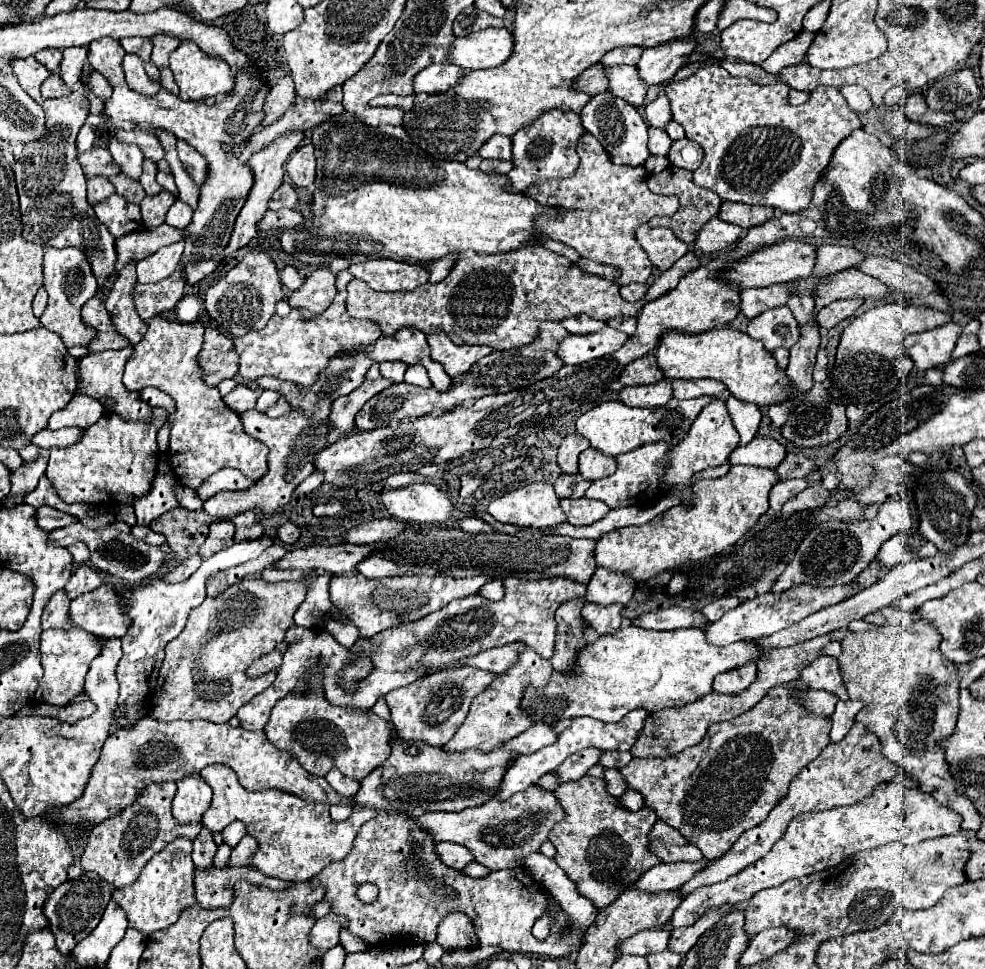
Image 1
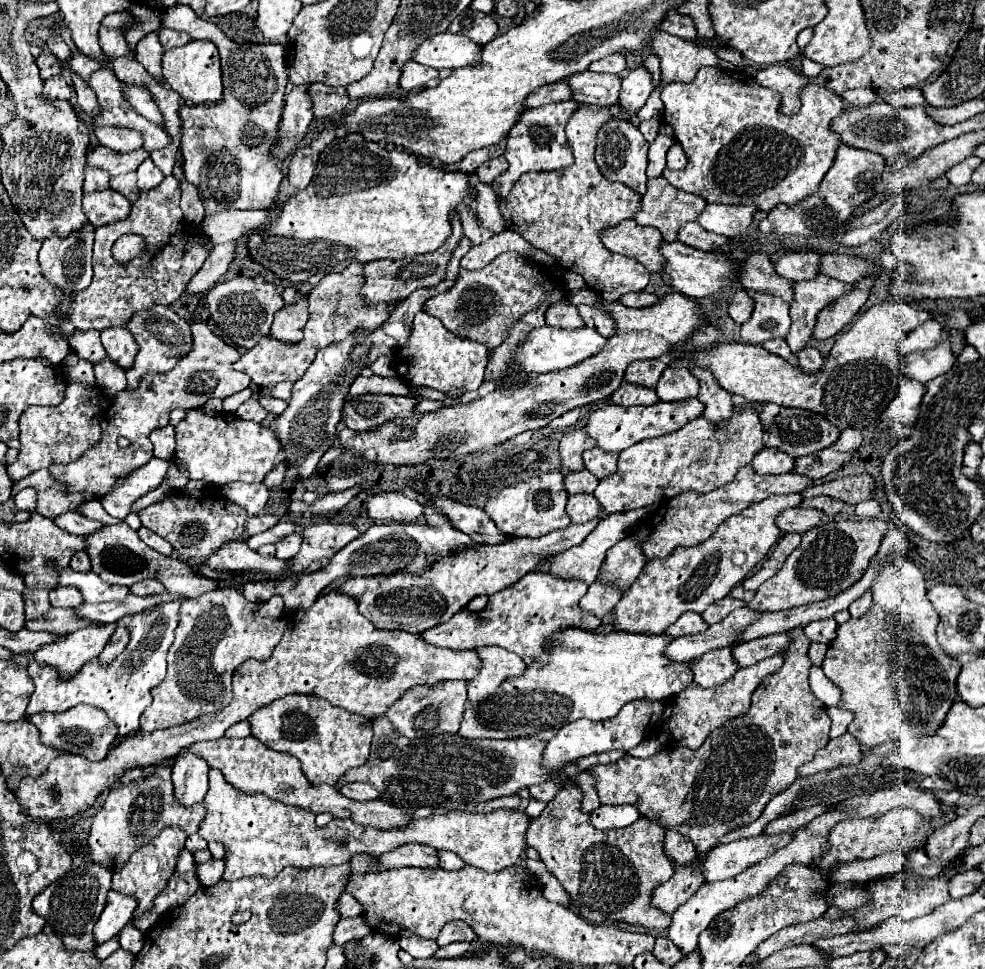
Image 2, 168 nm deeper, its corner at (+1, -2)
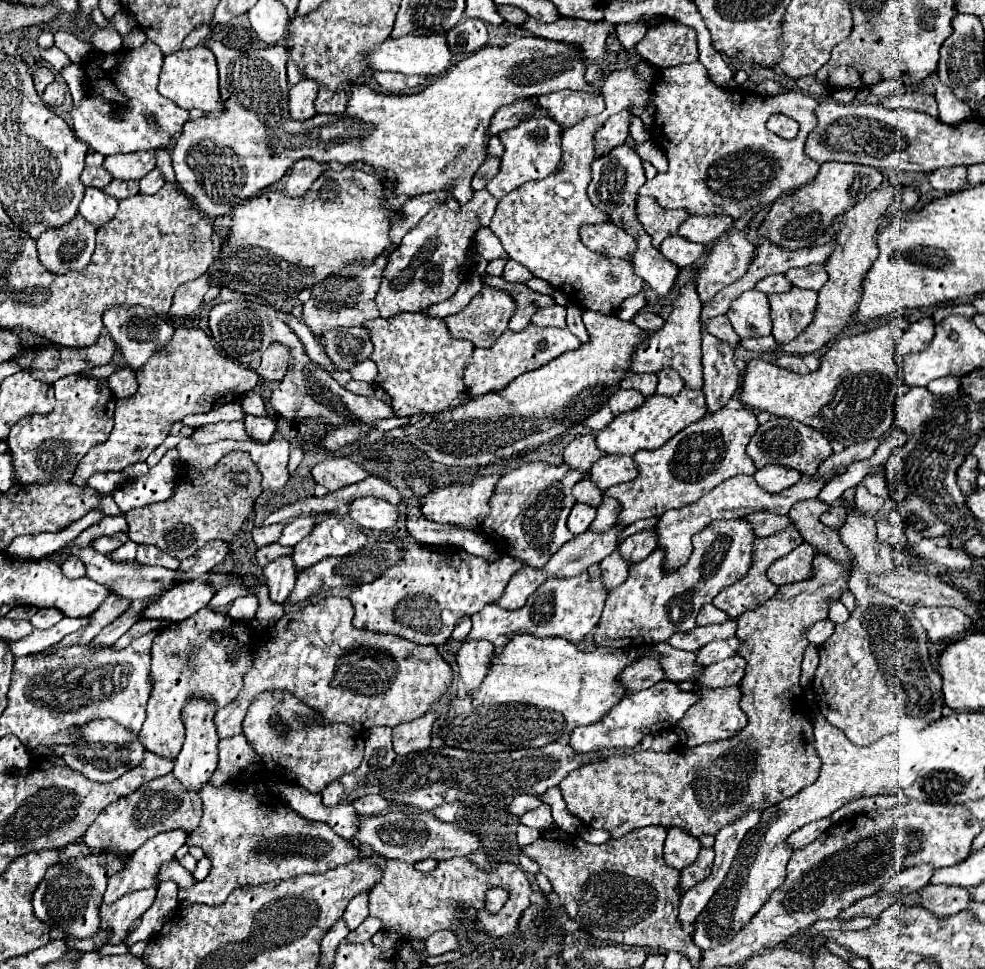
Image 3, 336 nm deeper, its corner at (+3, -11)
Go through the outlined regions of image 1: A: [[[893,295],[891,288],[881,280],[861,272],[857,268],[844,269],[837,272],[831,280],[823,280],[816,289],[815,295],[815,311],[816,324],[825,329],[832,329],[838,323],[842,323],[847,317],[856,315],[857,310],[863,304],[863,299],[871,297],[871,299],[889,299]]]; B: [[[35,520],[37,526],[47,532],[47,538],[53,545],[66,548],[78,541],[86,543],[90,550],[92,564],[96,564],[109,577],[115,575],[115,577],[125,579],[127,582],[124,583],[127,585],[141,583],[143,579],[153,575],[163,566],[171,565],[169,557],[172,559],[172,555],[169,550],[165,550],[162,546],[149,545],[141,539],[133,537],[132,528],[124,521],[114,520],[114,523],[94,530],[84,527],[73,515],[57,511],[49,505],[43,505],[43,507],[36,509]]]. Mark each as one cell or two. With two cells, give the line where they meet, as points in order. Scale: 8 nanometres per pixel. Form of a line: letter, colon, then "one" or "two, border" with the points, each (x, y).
A: two, border (862, 299), (859, 297), (836, 298), (824, 304), (816, 312)
B: two, border (77, 521), (62, 527), (47, 532)

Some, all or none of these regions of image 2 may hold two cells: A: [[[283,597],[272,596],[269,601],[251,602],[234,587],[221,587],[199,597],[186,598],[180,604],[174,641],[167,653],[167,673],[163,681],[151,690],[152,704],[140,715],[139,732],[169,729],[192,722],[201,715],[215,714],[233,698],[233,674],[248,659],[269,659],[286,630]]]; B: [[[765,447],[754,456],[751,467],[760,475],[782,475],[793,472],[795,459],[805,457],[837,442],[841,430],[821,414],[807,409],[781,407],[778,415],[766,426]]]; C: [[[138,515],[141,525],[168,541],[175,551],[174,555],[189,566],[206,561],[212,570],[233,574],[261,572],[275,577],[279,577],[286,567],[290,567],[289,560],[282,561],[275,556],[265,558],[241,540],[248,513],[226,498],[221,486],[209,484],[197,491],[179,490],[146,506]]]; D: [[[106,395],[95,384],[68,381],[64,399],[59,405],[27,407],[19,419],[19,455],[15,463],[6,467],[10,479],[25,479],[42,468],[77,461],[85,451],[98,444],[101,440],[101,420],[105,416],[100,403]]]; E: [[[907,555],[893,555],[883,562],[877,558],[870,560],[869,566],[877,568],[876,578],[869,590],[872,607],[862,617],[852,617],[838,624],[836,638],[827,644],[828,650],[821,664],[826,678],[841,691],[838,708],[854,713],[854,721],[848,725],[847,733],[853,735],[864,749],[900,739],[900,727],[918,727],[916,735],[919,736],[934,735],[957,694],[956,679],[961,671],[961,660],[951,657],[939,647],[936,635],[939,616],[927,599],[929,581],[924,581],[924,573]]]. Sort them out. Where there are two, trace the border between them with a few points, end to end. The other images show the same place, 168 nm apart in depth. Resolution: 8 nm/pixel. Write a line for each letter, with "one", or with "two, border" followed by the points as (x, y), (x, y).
A: one
B: two, border (765, 447), (774, 447), (782, 450), (794, 459)
C: two, border (240, 540), (232, 540), (223, 544), (210, 554), (206, 561)
D: one
E: one

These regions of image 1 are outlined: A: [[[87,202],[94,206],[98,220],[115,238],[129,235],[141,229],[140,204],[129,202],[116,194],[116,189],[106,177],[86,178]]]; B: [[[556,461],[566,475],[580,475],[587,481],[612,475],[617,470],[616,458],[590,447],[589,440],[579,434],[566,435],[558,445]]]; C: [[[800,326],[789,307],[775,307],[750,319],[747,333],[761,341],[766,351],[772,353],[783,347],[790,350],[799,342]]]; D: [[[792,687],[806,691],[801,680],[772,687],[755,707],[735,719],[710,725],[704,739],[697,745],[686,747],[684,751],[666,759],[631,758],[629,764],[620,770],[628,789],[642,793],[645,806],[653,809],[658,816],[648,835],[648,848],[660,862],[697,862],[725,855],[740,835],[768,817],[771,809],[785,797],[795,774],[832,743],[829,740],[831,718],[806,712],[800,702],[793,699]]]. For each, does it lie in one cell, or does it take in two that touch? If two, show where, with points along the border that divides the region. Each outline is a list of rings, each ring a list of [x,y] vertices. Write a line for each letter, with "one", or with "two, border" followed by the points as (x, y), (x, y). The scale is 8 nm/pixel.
A: two, border (115, 194), (111, 194), (94, 206)
B: two, border (589, 447), (577, 457), (578, 473)
C: one
D: two, border (658, 820), (663, 820), (676, 828), (704, 857)

